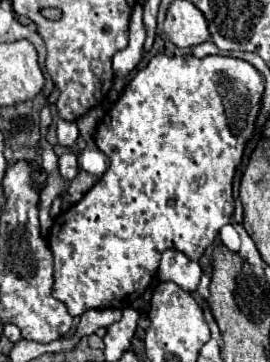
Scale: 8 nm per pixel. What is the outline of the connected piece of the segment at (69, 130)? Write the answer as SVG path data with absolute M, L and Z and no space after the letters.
M58 121L58 145L66 145L66 147L72 147L78 139L78 129L76 129L76 123L70 123L70 121Z

